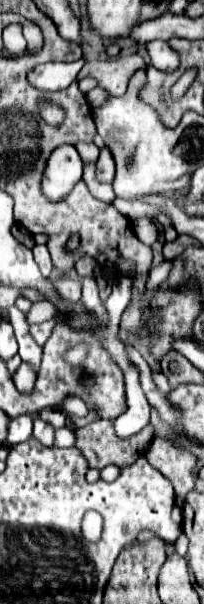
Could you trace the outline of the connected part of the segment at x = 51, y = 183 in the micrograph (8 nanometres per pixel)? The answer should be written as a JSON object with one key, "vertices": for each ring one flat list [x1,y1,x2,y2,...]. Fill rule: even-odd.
{"vertices":[[59,146,47,160,43,174,43,194,51,200,67,196,69,188,75,186,83,176,83,160,75,146]]}

